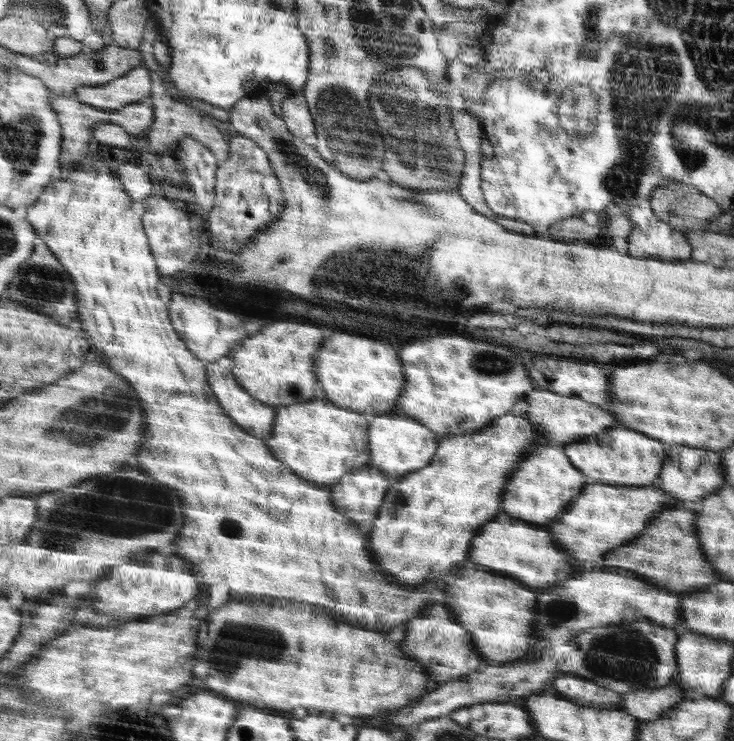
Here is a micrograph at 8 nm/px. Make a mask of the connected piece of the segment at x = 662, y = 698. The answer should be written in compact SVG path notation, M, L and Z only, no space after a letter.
M675 683L659 689L633 690L622 695L624 704L620 710L635 715L642 722L659 720L685 699L683 687Z

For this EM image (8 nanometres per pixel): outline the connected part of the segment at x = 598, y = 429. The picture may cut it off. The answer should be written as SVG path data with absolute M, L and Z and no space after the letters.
M536 389L520 401L527 401L527 418L543 429L543 440L548 442L562 442L570 444L582 440L582 438L602 433L603 430L615 428L620 425L615 415L598 406L596 403L585 401L578 397L568 397L556 394L552 391Z

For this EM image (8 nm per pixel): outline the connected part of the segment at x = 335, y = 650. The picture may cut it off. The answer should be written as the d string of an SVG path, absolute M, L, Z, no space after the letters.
M230 600L216 608L216 612L208 614L212 622L208 622L206 638L200 640L200 660L208 670L204 684L226 698L236 698L242 702L260 700L262 704L280 710L302 706L316 708L326 714L334 712L351 717L380 716L386 710L415 705L416 701L430 693L426 690L429 679L427 670L416 663L411 655L404 653L402 646L398 648L398 644L388 642L382 633L338 624L324 614L314 616L316 614L312 612L304 616L300 606L282 608L264 601L246 604Z

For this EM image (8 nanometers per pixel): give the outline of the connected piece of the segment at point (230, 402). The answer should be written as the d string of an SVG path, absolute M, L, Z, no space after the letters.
M207 362L206 369L210 386L226 413L245 431L266 440L271 435L276 408L250 396L218 363Z

